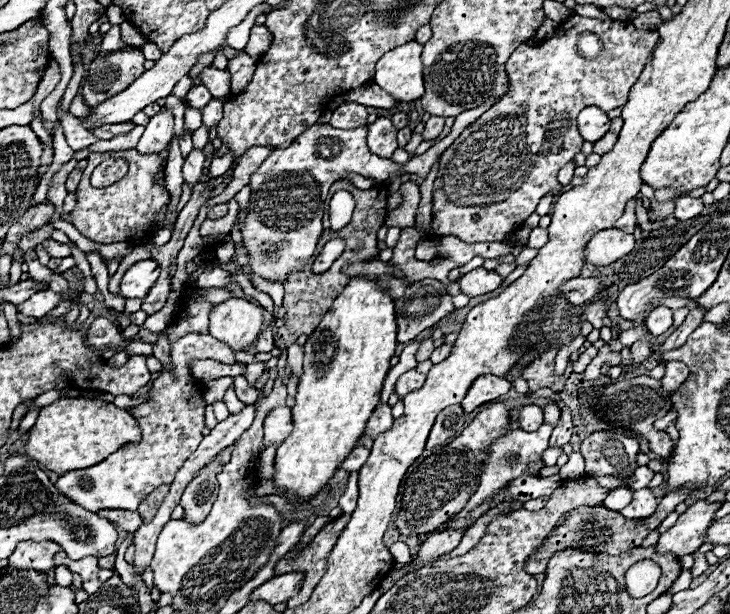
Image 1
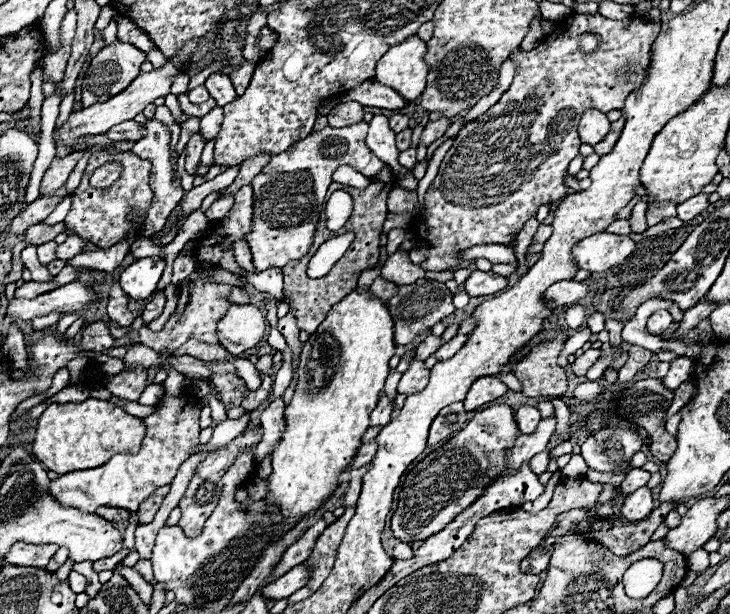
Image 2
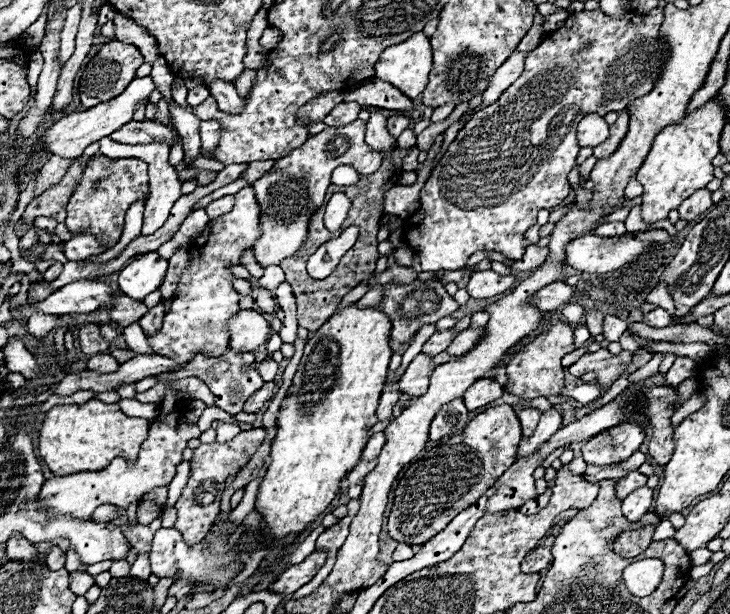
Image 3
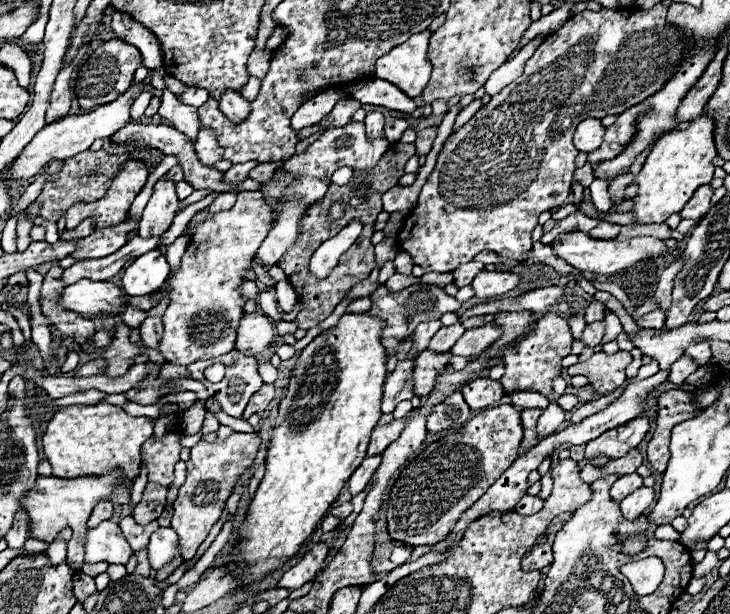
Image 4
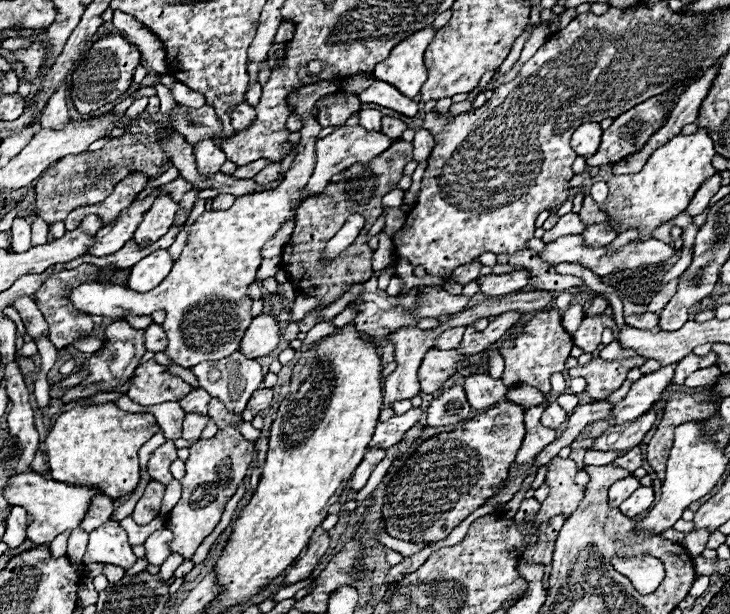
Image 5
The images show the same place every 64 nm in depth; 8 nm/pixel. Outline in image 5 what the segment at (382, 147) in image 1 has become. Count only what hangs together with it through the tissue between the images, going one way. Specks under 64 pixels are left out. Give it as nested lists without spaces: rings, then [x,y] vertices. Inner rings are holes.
[[[364,108],[362,112],[360,112],[360,126],[364,126],[366,130],[370,130],[370,132],[378,132],[380,130],[380,120],[382,120],[382,114],[378,112],[378,110],[374,110],[374,108]]]

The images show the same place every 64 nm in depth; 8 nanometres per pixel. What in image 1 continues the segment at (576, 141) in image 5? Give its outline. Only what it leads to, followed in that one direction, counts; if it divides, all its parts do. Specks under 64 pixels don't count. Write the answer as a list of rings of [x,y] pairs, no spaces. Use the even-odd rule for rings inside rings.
[[[596,106],[584,108],[578,114],[578,130],[586,142],[596,142],[610,130],[610,118]]]

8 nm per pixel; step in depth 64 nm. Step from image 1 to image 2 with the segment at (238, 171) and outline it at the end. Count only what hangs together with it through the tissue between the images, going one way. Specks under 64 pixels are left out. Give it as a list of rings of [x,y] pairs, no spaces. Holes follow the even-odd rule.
[[[258,154],[258,156],[254,156],[252,160],[244,160],[244,162],[240,164],[238,180],[234,180],[234,184],[228,186],[228,190],[226,190],[224,196],[230,196],[230,194],[234,194],[238,188],[250,184],[250,182],[254,180],[254,176],[258,176],[268,162],[270,162],[270,156],[266,156],[266,154]]]

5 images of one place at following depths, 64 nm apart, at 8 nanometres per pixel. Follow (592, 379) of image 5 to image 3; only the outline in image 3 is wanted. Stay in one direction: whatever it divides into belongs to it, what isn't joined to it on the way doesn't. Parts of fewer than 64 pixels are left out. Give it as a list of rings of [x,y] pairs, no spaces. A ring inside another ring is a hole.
[[[606,348],[594,352],[594,354],[584,354],[576,364],[568,368],[572,376],[582,376],[586,372],[596,374],[596,384],[600,388],[610,388],[626,370],[626,366],[632,360],[632,352],[622,350],[620,354],[610,354]]]

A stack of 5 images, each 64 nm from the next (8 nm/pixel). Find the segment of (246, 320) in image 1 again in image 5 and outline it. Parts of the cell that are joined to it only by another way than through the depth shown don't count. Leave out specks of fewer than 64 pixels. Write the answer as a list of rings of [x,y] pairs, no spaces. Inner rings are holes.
[[[264,312],[256,316],[248,326],[240,344],[240,352],[244,356],[258,358],[258,356],[270,354],[278,344],[280,344],[280,324],[276,316],[272,316],[270,312]]]

